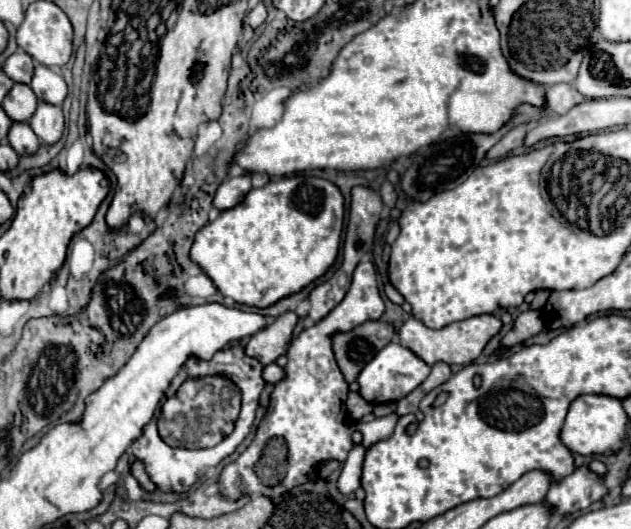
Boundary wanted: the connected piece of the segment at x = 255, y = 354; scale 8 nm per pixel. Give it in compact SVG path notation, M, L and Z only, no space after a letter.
M291 311L279 315L269 325L269 329L263 329L261 333L255 333L249 339L249 343L245 345L245 355L261 361L261 365L275 363L275 359L285 353L297 321L299 317Z

